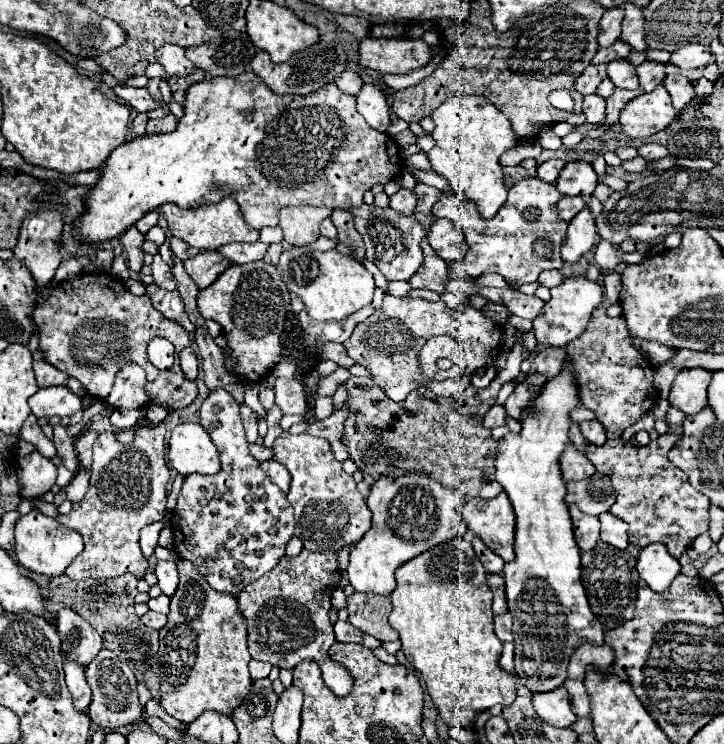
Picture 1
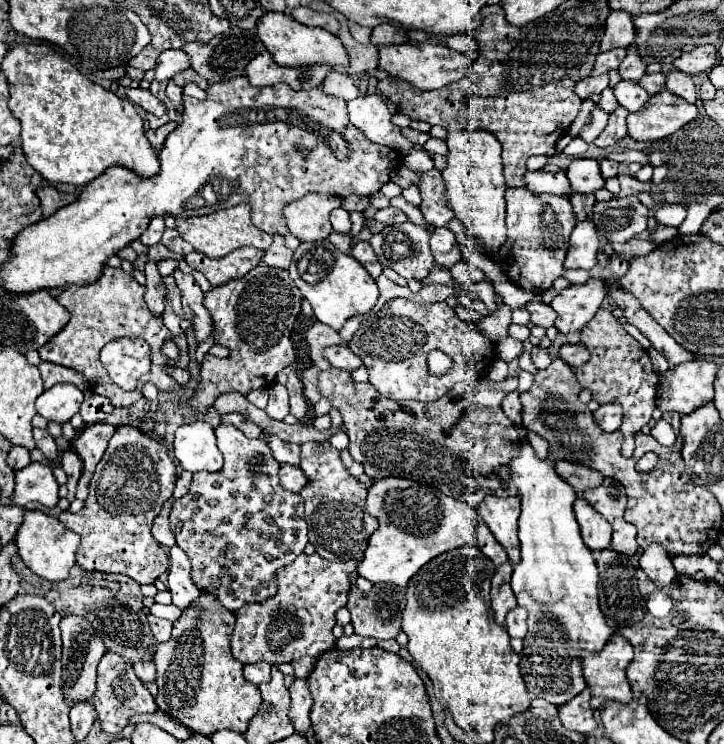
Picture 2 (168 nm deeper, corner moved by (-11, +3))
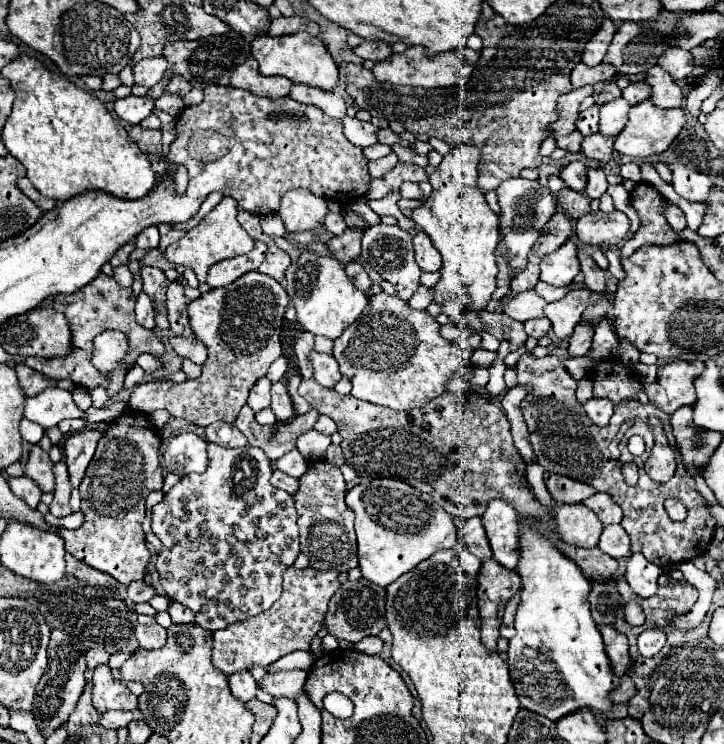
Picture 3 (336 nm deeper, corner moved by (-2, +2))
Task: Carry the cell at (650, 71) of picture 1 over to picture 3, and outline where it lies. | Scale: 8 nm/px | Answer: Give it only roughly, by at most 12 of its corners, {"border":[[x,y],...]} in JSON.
{"border":[[632,82],[622,90],[622,98],[640,104],[650,98],[646,82]]}

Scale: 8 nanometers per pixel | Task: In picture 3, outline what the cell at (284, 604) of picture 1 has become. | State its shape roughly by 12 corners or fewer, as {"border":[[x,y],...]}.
{"border":[[286,568],[270,610],[214,632],[230,676],[308,650],[340,582]]}

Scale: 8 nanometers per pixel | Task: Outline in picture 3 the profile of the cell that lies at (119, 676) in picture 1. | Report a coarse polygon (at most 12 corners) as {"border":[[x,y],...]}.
{"border":[[112,668],[92,670],[92,706],[136,710],[138,698],[114,680]]}

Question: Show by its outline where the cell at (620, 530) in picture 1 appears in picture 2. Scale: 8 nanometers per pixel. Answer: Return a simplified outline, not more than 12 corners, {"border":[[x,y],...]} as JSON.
{"border":[[623,517],[611,521],[609,549],[627,557],[639,549],[635,525]]}

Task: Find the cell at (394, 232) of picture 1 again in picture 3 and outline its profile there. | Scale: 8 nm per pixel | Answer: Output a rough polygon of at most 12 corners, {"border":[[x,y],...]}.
{"border":[[370,226],[362,258],[408,302],[422,270],[412,236]]}

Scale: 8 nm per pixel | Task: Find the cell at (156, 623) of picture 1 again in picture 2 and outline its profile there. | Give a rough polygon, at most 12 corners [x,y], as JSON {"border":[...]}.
{"border":[[147,615],[153,637],[169,641],[173,623]]}

